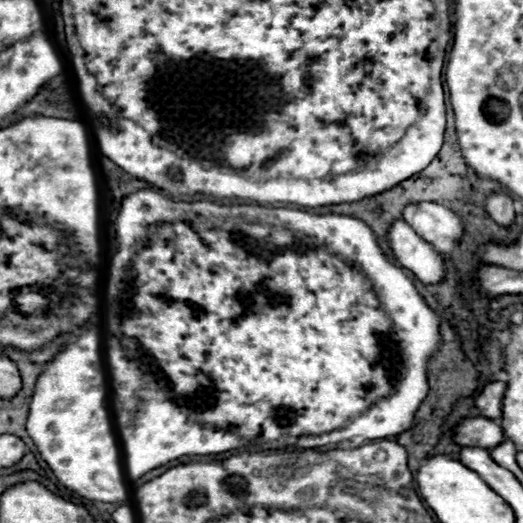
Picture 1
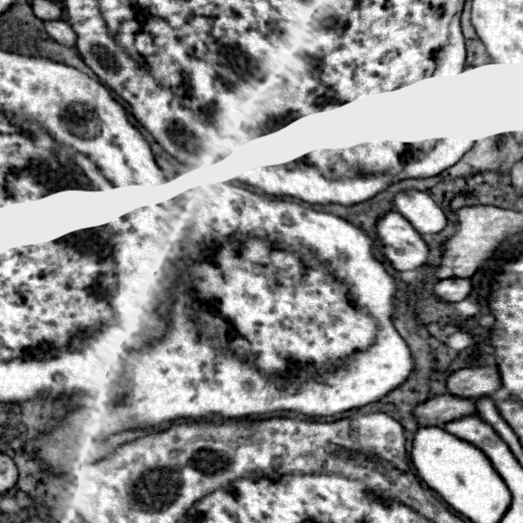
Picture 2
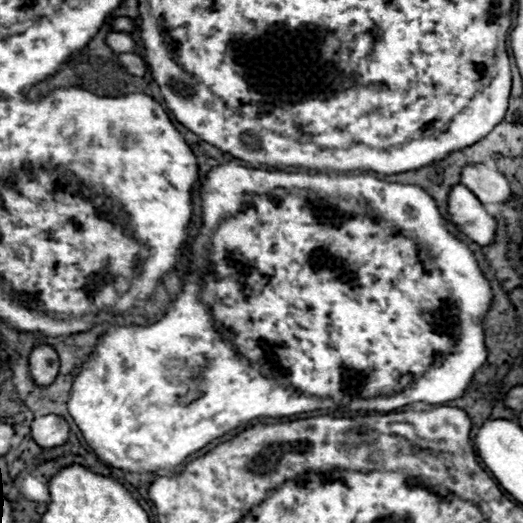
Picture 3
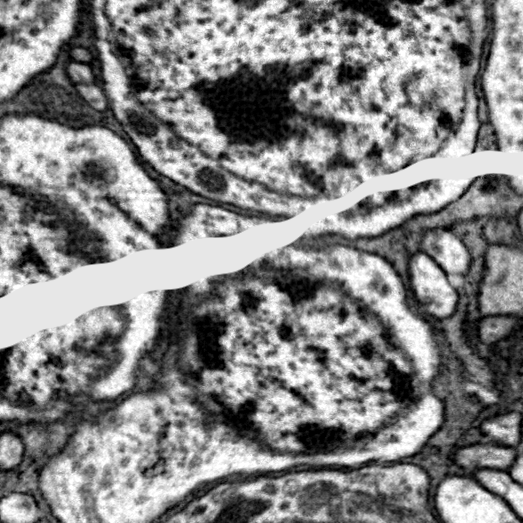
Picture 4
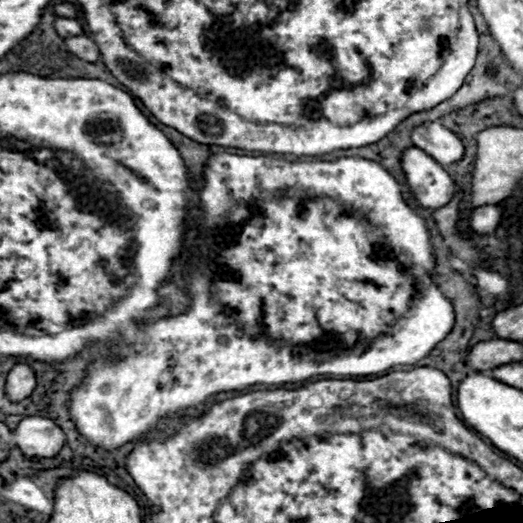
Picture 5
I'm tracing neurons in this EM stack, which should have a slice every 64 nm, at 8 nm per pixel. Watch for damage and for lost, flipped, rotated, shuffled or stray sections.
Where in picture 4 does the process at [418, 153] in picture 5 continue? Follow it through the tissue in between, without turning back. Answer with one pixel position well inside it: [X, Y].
[429, 286]

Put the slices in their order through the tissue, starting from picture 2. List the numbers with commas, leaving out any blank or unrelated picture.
2, 5, 4, 3, 1

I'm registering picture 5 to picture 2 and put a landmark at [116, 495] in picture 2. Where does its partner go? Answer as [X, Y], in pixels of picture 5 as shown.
[159, 462]

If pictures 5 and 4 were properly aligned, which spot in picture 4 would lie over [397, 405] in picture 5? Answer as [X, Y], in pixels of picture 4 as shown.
[369, 495]

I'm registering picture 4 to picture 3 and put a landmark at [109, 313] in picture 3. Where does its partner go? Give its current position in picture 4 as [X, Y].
[81, 387]

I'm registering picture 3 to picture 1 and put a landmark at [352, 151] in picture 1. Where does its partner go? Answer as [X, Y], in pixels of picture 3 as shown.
[421, 116]

